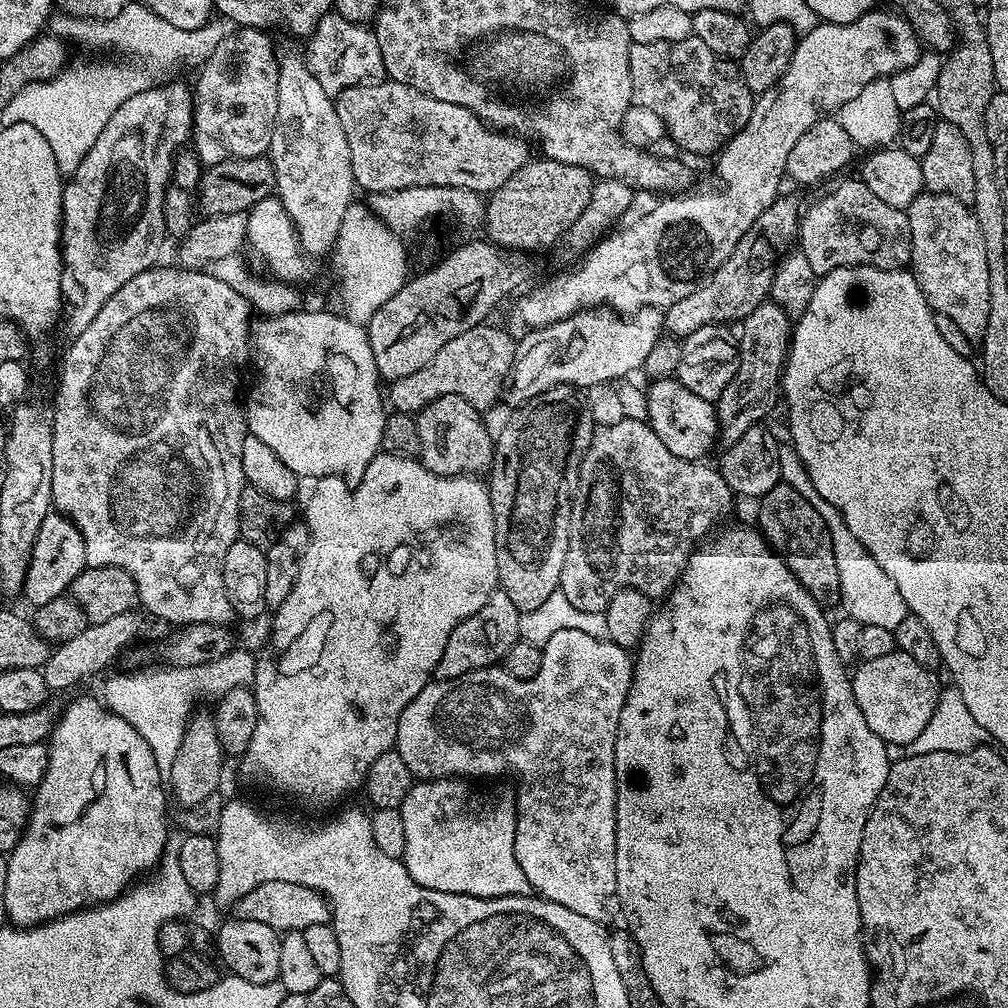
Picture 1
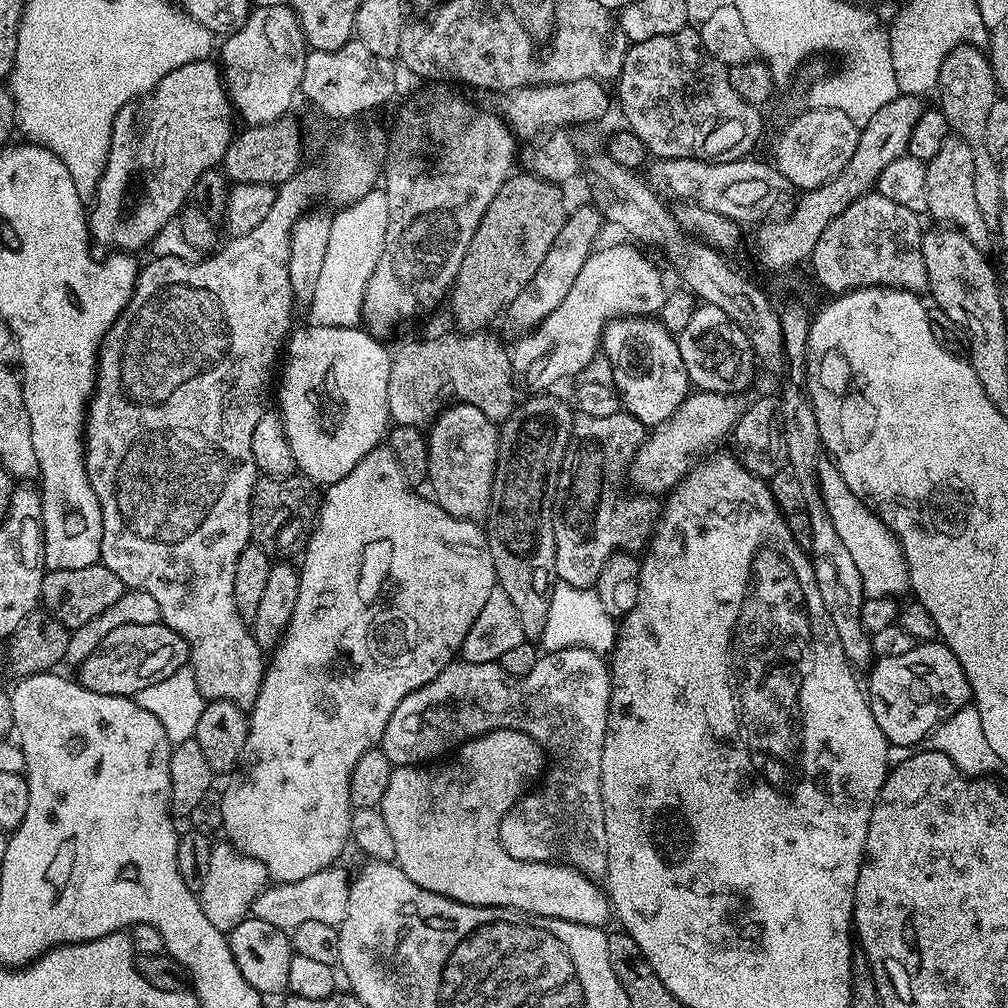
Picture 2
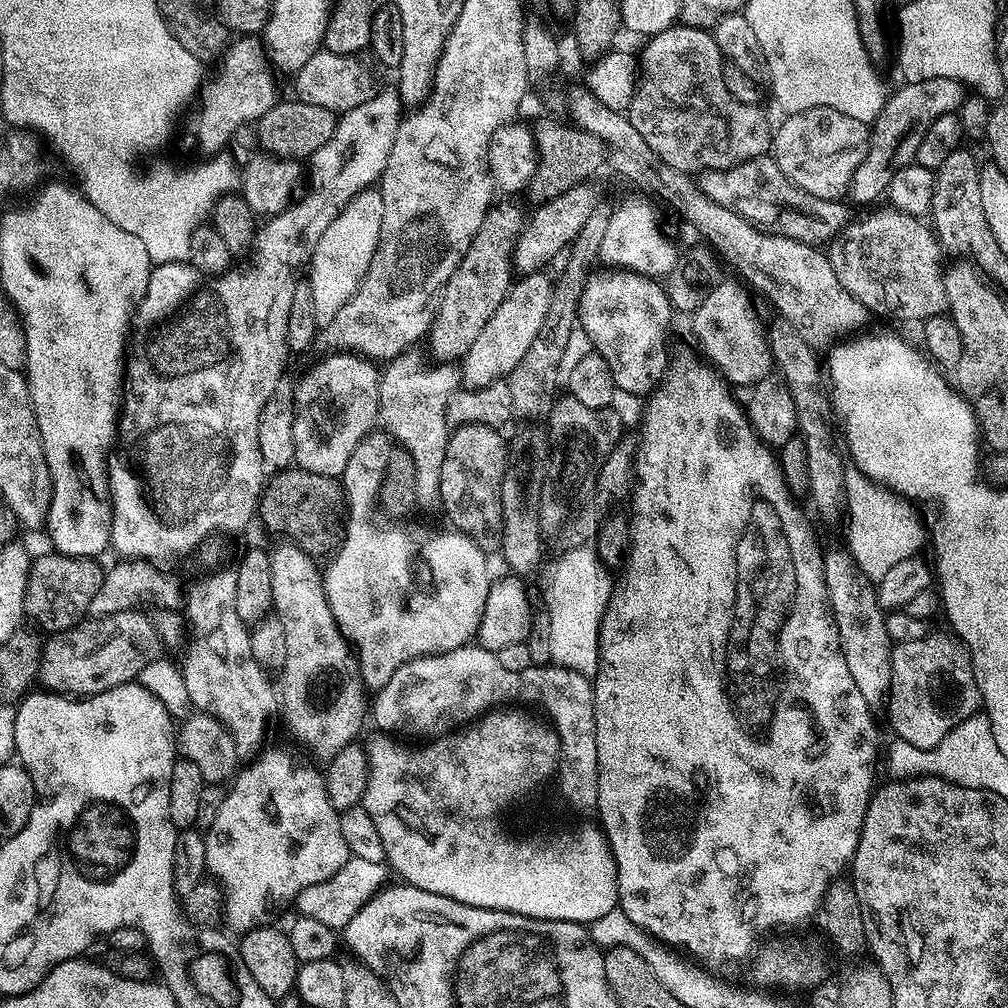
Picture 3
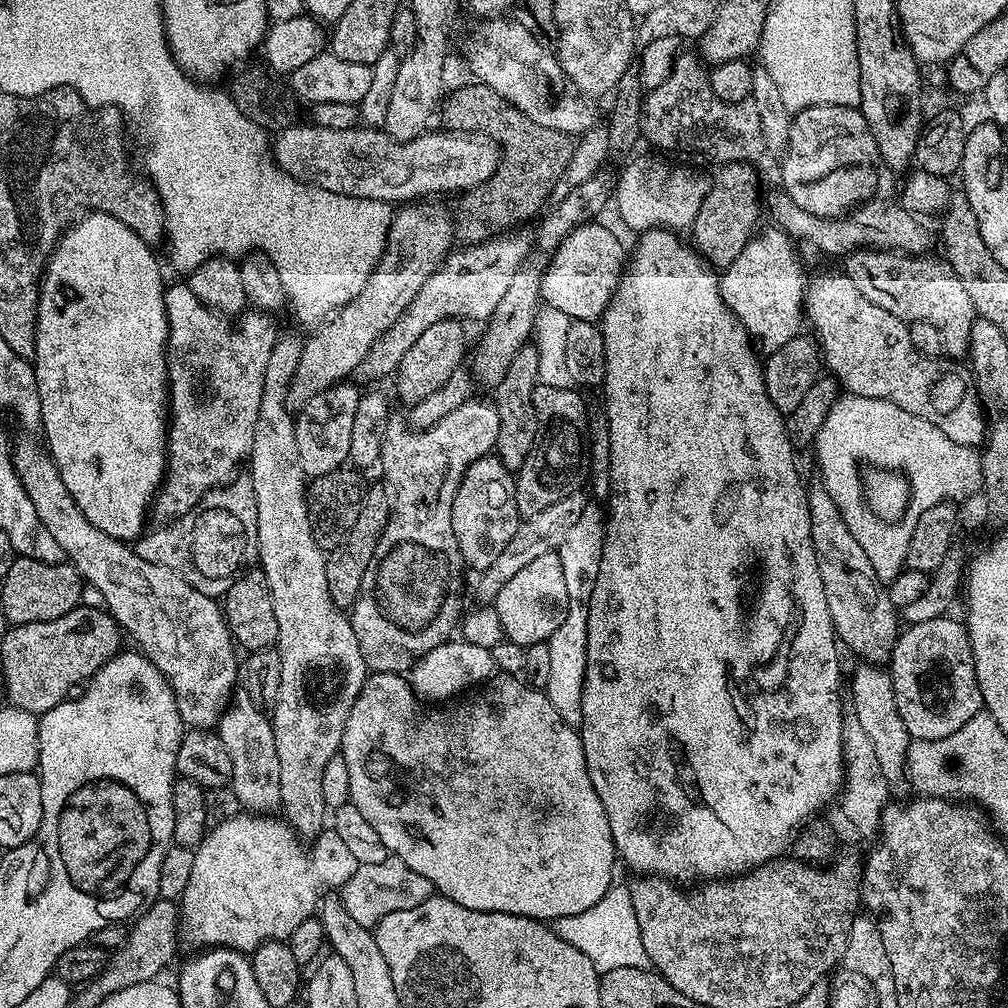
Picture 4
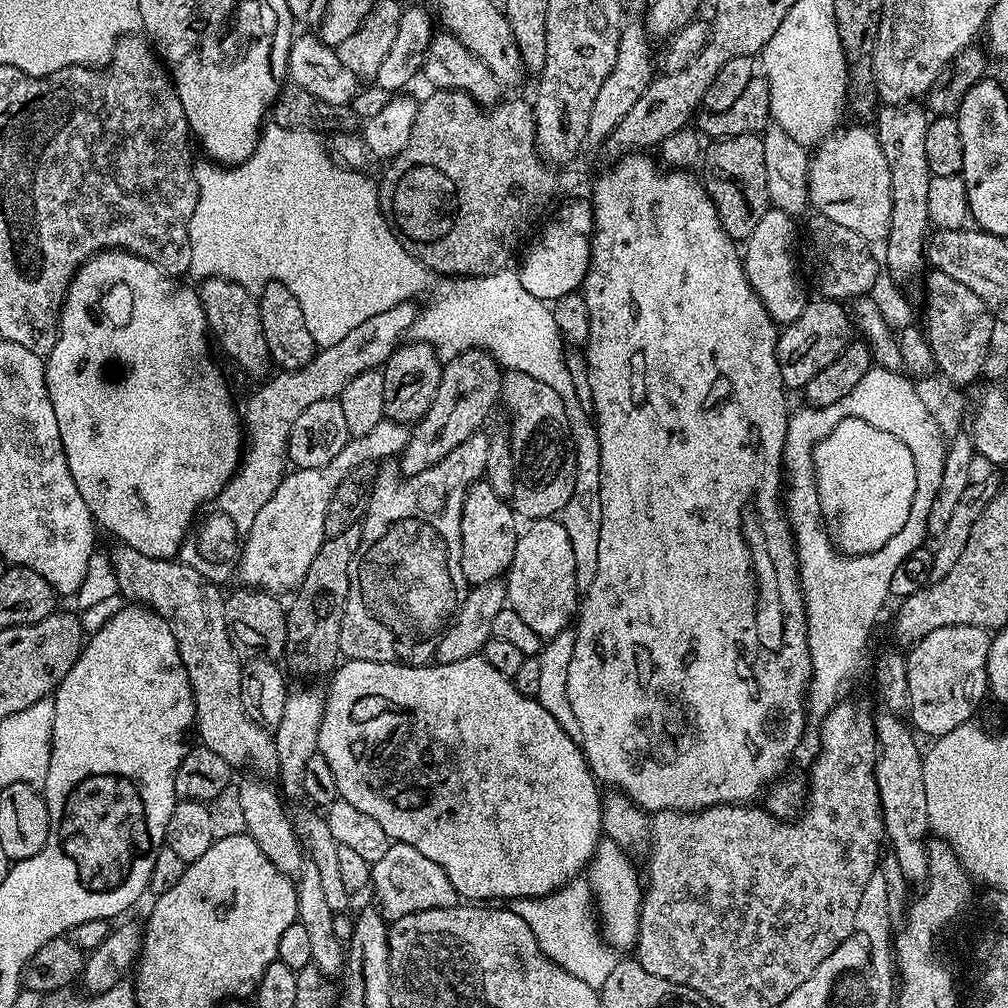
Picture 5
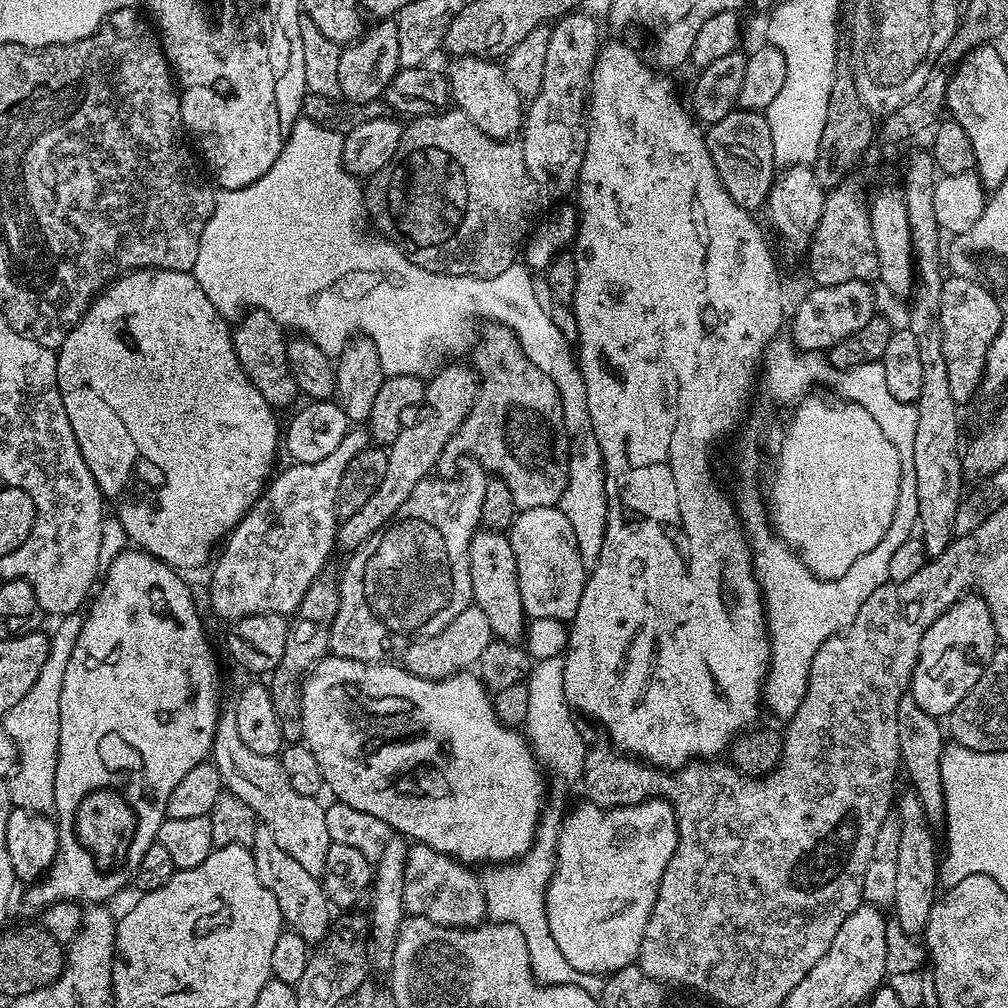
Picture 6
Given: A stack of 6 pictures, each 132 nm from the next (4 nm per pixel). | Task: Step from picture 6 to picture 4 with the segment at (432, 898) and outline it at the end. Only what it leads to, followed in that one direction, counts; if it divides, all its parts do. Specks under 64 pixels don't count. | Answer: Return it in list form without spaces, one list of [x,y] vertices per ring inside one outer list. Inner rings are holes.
[[[389,854],[377,864],[361,864],[353,867],[350,880],[339,885],[338,895],[344,904],[346,914],[350,914],[354,922],[372,930],[379,920],[386,918],[386,914],[394,914],[394,910],[410,910],[414,906],[422,906],[422,902],[426,902],[434,895],[434,889],[430,881],[422,878],[422,874],[410,870],[406,862]]]

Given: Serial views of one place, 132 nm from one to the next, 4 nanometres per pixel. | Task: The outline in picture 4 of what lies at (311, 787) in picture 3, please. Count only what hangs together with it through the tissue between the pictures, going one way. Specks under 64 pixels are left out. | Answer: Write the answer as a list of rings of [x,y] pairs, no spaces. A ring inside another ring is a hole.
[[[241,814],[213,823],[203,840],[194,849],[194,871],[190,883],[180,895],[180,936],[196,950],[210,948],[234,948],[238,952],[251,953],[259,944],[268,940],[287,941],[306,914],[317,911],[328,888],[345,884],[350,880],[354,861],[342,846],[342,838],[334,834],[321,834],[311,841],[308,856],[301,837],[283,819],[272,814]]]

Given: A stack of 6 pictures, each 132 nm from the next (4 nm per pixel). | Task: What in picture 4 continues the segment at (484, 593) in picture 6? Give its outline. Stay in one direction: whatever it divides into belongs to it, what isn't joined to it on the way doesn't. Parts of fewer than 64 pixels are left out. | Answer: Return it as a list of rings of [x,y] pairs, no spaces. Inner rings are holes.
[[[489,454],[478,458],[468,466],[466,474],[458,486],[458,494],[454,494],[452,521],[454,522],[454,534],[458,538],[458,550],[469,569],[476,568],[477,573],[486,571],[498,559],[498,554],[502,554],[502,550],[506,550],[510,538],[514,538],[518,526],[522,523],[518,505],[515,502],[515,492],[516,476],[500,461],[499,456]]]

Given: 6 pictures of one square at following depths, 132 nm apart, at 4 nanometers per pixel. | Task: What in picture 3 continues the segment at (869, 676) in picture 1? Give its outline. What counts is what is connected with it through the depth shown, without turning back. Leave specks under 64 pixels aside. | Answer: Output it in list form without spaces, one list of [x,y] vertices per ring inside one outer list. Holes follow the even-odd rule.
[[[932,630],[926,638],[902,642],[892,649],[888,720],[899,739],[917,748],[937,748],[958,722],[977,715],[982,708],[972,656],[955,635],[945,632]]]

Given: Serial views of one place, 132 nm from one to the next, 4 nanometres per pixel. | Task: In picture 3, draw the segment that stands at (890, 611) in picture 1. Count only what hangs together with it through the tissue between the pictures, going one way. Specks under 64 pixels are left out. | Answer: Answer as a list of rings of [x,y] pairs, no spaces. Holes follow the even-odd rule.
[[[852,470],[844,477],[846,524],[848,520],[847,551],[862,574],[878,582],[902,559],[917,555],[926,544],[926,524],[920,521],[913,501],[895,493],[891,488],[869,479],[863,472]]]

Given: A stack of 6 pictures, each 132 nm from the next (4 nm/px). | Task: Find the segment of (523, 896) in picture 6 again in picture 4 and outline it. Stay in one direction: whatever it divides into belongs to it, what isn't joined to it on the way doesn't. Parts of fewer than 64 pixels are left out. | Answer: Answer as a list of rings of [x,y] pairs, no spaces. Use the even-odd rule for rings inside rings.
[[[613,883],[598,903],[582,914],[563,916],[554,922],[558,938],[570,942],[574,950],[582,950],[586,958],[603,974],[615,968],[648,968],[646,946],[642,946],[642,930],[638,928],[638,914],[634,914],[634,902],[630,898],[627,883]]]

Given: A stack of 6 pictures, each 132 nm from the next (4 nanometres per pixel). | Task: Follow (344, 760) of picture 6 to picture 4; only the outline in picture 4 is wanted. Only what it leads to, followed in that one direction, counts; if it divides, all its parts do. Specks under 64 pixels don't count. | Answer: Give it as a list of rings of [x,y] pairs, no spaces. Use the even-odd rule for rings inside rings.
[[[372,672],[354,702],[352,716],[346,718],[346,730],[342,730],[338,755],[346,758],[346,770],[350,774],[350,802],[358,806],[370,826],[374,826],[378,838],[382,838],[382,846],[386,846],[389,854],[406,862],[410,870],[422,874],[422,878],[430,881],[439,895],[458,902],[458,906],[466,906],[475,912],[505,912],[530,916],[541,922],[555,922],[563,916],[590,910],[590,906],[598,903],[614,883],[612,871],[618,865],[616,843],[612,841],[606,810],[602,810],[602,798],[598,798],[598,790],[594,790],[590,782],[580,733],[562,718],[562,714],[558,714],[558,710],[554,710],[548,695],[539,688],[530,687],[515,675],[497,675],[459,702],[429,706],[418,699],[411,683],[401,673]]]

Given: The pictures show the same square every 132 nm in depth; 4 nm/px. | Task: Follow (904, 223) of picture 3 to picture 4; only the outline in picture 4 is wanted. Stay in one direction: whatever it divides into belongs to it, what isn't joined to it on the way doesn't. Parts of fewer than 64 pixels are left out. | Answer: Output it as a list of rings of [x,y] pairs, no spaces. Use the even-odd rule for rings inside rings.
[[[858,248],[855,252],[850,252],[843,257],[842,264],[844,264],[843,275],[848,276],[850,282],[858,286],[858,291],[865,298],[870,298],[870,302],[878,302],[882,310],[890,310],[890,314],[894,314],[899,320],[905,322],[921,320],[930,322],[930,326],[935,326],[942,338],[945,357],[964,358],[968,356],[970,330],[978,318],[976,307],[974,302],[970,302],[970,294],[966,294],[966,286],[962,286],[958,274],[954,274],[954,270],[943,259],[935,260],[932,254],[901,254],[882,248]]]

